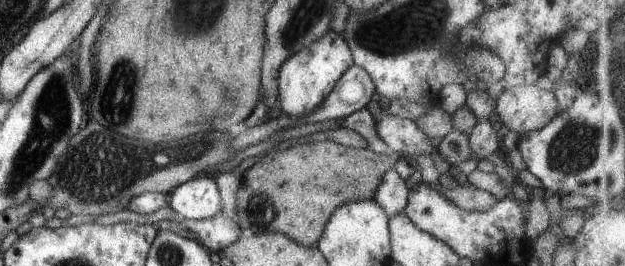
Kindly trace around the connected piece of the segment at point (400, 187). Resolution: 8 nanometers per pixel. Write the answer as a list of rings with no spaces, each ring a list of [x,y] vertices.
[[[388,169],[382,175],[382,181],[378,185],[378,191],[374,193],[373,200],[380,204],[388,217],[402,213],[408,203],[409,189],[405,179],[396,171]]]

